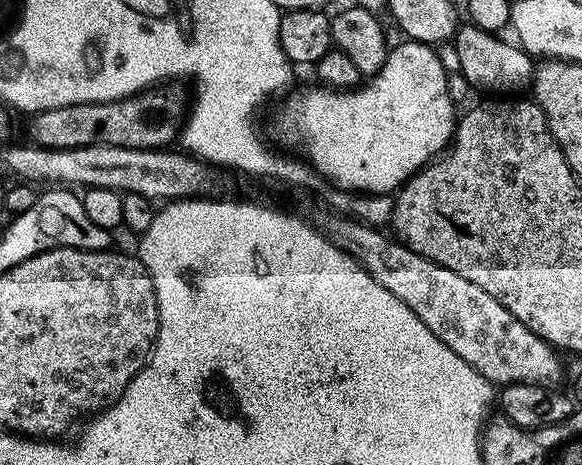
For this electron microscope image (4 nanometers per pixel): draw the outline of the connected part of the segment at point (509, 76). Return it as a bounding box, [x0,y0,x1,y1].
[454,23,534,97]

